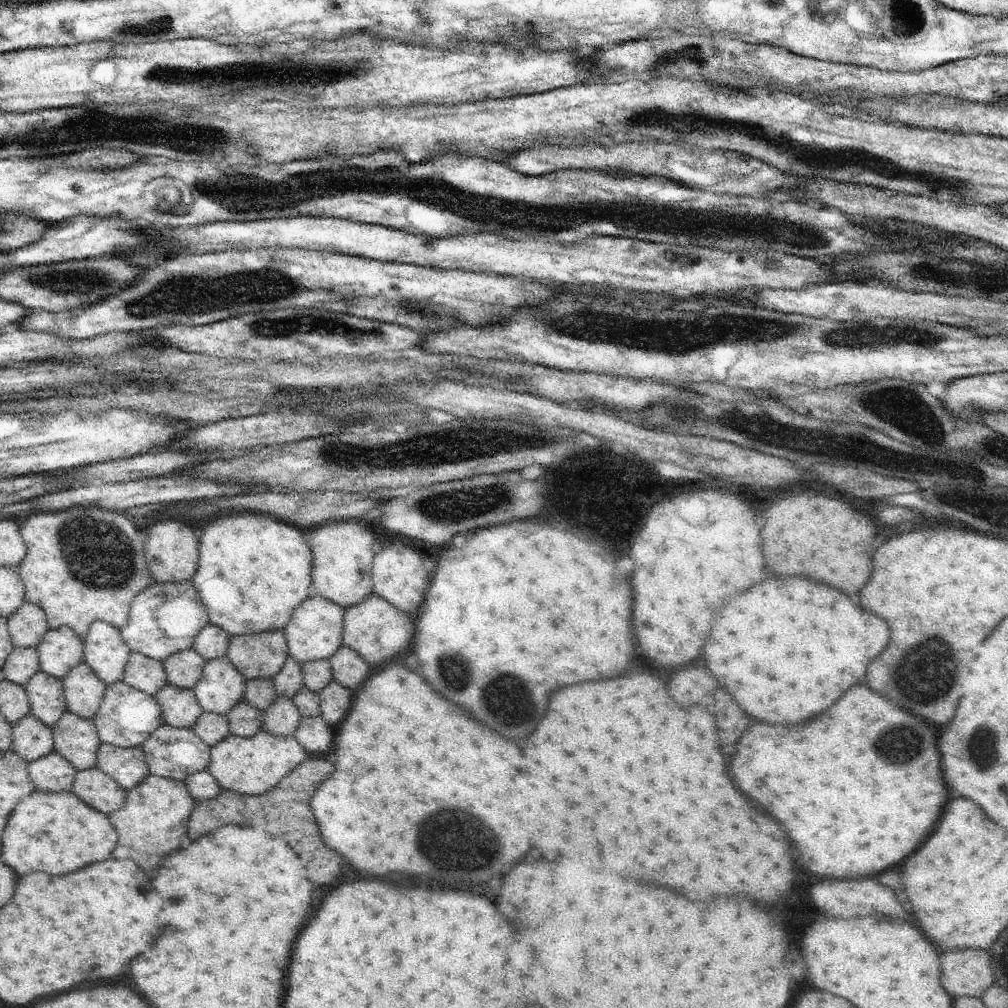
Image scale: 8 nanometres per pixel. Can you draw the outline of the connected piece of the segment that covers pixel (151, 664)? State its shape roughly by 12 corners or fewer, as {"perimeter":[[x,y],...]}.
{"perimeter":[[131,653],[122,681],[154,697],[167,685],[164,664]]}

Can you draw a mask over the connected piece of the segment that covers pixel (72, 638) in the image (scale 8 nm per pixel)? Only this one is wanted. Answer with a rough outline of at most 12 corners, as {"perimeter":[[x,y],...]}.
{"perimeter":[[48,630],[37,646],[39,670],[54,678],[83,661],[76,630]]}

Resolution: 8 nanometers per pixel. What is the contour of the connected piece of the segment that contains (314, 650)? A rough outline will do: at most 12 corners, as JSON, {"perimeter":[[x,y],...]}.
{"perimeter":[[314,594],[284,627],[304,665],[343,645],[342,606]]}

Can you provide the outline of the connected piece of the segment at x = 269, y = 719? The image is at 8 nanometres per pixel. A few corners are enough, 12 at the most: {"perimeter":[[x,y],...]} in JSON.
{"perimeter":[[277,697],[264,711],[263,728],[291,736],[302,714],[292,698]]}

